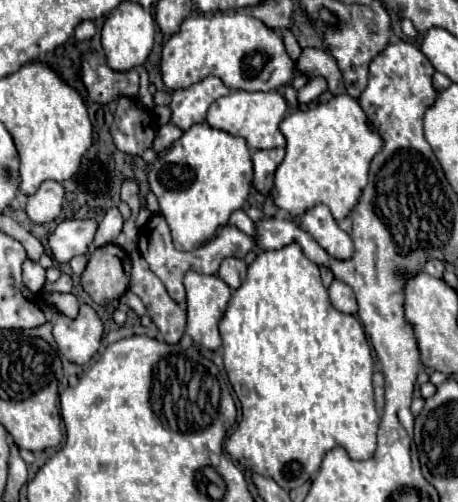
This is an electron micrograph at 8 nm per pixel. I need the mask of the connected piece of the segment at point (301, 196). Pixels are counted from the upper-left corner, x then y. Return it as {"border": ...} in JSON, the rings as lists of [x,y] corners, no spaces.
{"border":[[[348,94],[332,96],[314,110],[298,110],[286,116],[280,132],[286,136],[286,156],[274,174],[276,206],[296,216],[316,204],[326,204],[336,220],[346,218],[356,208],[368,182],[372,158],[384,146],[380,134],[368,124],[358,100]]]}

